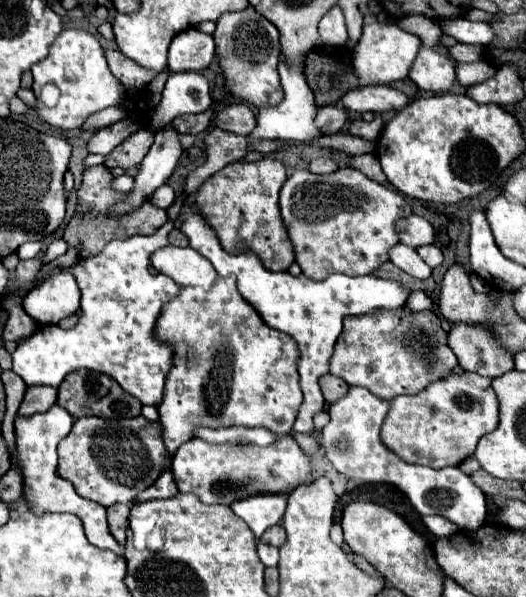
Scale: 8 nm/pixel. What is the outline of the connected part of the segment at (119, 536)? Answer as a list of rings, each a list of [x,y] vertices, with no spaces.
[[[127,505],[107,507],[109,531],[121,545],[125,545],[125,533],[127,533],[127,527],[129,527],[129,513],[131,513],[131,509]]]

